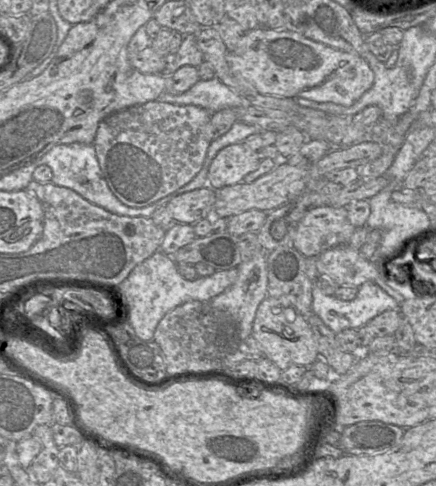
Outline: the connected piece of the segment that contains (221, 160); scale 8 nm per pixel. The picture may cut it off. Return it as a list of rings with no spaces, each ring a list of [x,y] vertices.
[[[243,143],[231,144],[220,150],[212,160],[208,170],[208,186],[218,190],[242,183],[249,173],[258,169],[259,164],[260,160]]]

